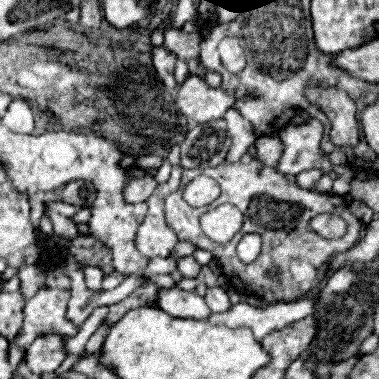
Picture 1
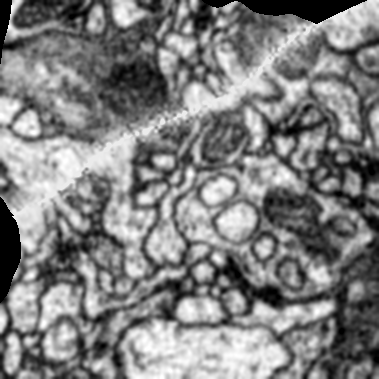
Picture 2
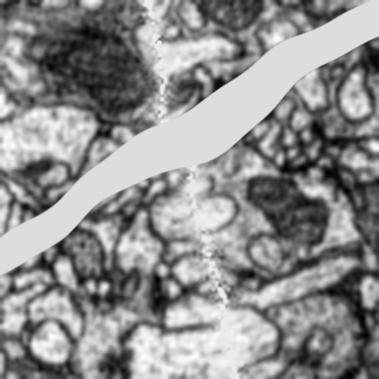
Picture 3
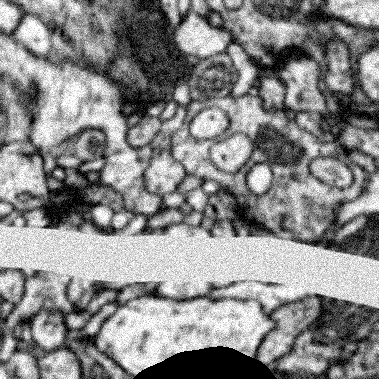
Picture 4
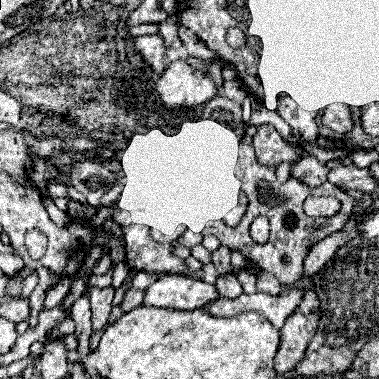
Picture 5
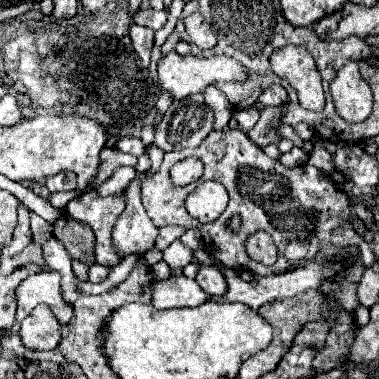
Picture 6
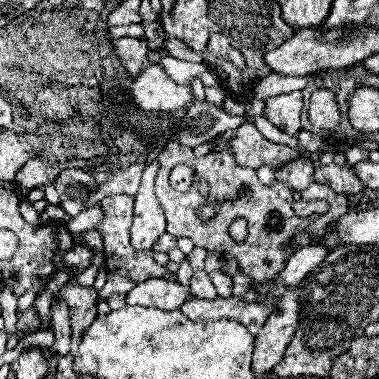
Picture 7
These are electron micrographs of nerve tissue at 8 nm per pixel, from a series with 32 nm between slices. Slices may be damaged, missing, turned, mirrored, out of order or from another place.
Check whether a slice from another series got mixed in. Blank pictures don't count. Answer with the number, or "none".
none

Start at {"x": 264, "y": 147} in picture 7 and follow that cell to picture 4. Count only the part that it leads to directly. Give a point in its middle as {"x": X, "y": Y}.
{"x": 273, "y": 90}

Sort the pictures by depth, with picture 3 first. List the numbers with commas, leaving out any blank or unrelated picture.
3, 6, 2, 1, 4, 5, 7

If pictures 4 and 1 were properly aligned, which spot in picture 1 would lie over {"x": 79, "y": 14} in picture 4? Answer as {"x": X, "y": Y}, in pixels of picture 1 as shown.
{"x": 62, "y": 92}

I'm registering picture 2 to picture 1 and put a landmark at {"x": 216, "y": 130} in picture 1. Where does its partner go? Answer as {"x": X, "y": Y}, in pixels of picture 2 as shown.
{"x": 231, "y": 123}

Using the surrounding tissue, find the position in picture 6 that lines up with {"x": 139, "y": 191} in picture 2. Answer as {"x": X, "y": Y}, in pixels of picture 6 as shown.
{"x": 106, "y": 177}

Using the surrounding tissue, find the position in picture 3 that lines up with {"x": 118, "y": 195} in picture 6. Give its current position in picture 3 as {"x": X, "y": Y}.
{"x": 125, "y": 210}

